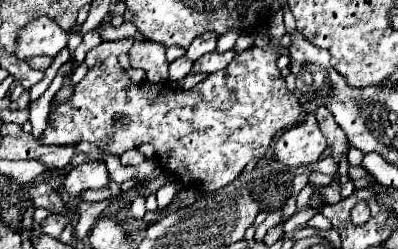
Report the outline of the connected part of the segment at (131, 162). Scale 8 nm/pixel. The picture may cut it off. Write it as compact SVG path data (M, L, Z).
M128 150L120 156L120 162L122 162L122 166L136 166L136 164L144 162L144 156L138 150Z

